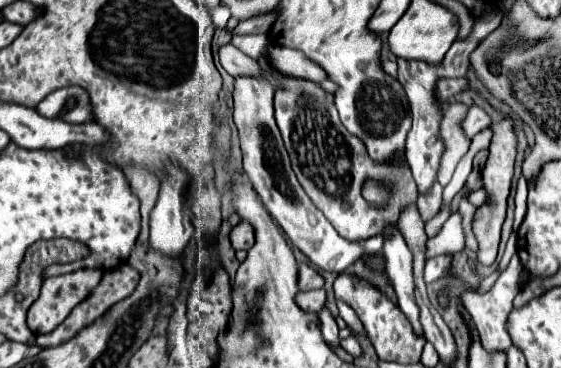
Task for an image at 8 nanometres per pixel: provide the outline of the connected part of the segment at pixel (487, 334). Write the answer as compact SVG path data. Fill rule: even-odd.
M516 253L487 294L479 294L477 290L467 290L463 294L463 304L465 304L467 312L471 314L471 320L473 320L475 328L477 328L477 334L479 334L479 340L481 340L481 344L483 344L483 348L487 352L507 352L507 348L511 346L511 338L507 334L505 322L507 322L509 312L513 310L513 298L517 296L517 292L520 290L519 286L517 286L517 280L519 280L522 269L523 264L521 264Z

